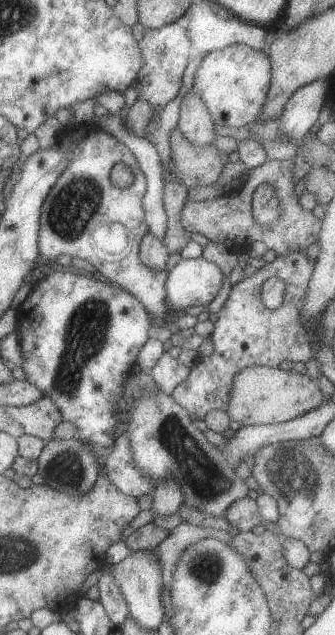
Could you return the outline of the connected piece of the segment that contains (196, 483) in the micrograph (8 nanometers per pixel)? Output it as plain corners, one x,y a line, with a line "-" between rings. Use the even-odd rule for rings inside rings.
159,391
157,395
148,393
129,411
131,432
137,463
159,485
163,480
177,478
186,491
185,506
206,511
214,516
226,517
228,509
241,498
250,495
254,482
243,480
229,463
228,457
220,451
195,424
191,412
176,397

